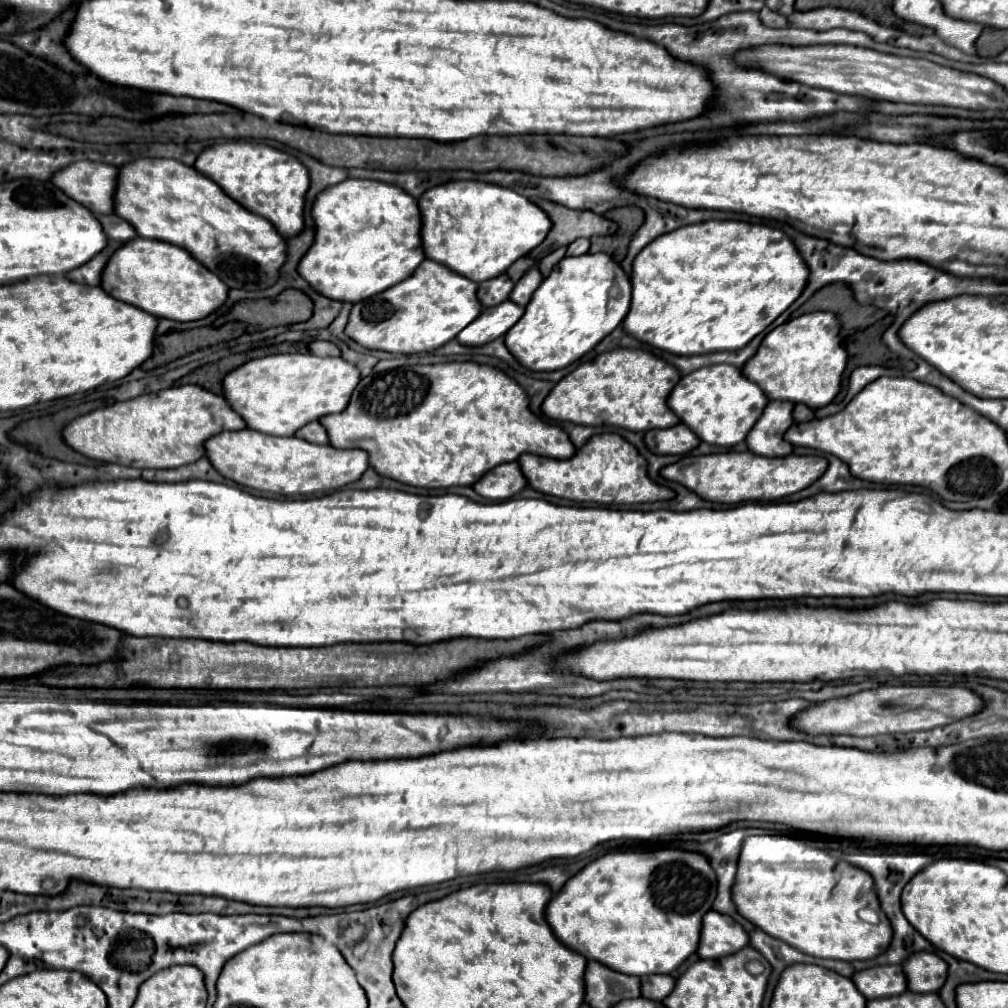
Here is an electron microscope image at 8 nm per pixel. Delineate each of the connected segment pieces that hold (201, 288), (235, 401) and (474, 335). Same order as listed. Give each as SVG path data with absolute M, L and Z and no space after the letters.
M136 238L114 252L102 272L102 288L110 296L148 314L176 322L202 320L218 310L228 296L228 286L216 274L210 274L210 270L194 260L186 250L146 238Z
M274 354L246 362L224 378L224 396L246 420L248 428L270 436L294 436L302 426L322 416L342 412L360 372L344 358L320 358L314 354Z
M506 300L498 306L484 308L484 312L458 334L460 344L466 346L482 346L500 336L504 336L524 314L522 306L516 306L512 300Z

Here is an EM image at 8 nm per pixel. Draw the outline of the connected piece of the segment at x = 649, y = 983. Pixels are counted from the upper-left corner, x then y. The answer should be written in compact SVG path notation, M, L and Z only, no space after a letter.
M656 974L656 976L644 976L642 978L642 996L648 1000L662 1002L674 988L676 980L672 976Z

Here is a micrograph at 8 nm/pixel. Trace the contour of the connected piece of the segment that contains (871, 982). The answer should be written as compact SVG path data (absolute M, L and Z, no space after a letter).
M874 966L852 976L856 988L868 998L886 998L906 992L906 974L902 966Z

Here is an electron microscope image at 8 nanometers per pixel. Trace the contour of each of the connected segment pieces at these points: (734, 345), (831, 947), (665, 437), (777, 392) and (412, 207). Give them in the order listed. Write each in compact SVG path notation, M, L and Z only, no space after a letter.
M738 220L682 226L658 236L636 256L632 306L622 326L634 338L672 354L738 350L802 294L808 274L794 242L778 228Z
M764 832L760 836L746 838L732 898L738 906L738 912L752 924L814 958L834 958L844 962L872 960L886 952L894 934L892 922L886 916L882 916L880 922L880 902L874 890L874 880L868 871L844 860L834 859L823 853L823 849L816 853L811 852L811 849L802 851L794 847L794 836L782 832Z
M684 424L646 432L646 446L656 454L686 454L700 444L700 438Z
M810 312L804 316L798 316L778 328L774 328L758 348L758 354L746 362L742 368L744 376L748 376L752 382L756 382L770 400L790 400L790 402L802 402L810 408L822 408L830 404L842 386L842 374L848 364L848 352L842 346L840 338L840 322L838 316L832 312Z
M348 178L340 184L322 190L316 196L312 206L312 216L316 222L316 238L312 248L304 254L298 270L316 292L332 300L360 302L378 292L384 292L390 286L412 276L414 270L420 266L420 262L426 258L420 236L422 216L418 200L394 184Z

